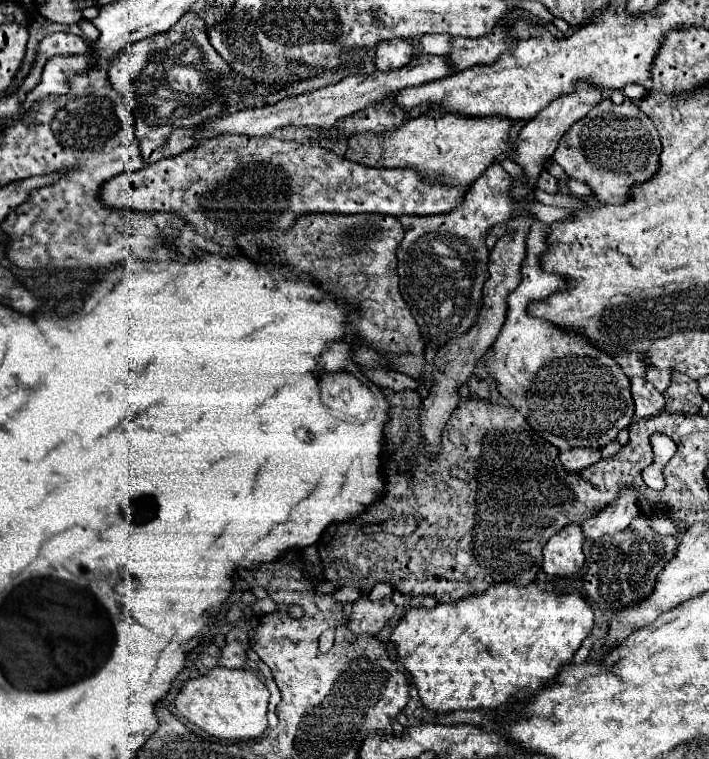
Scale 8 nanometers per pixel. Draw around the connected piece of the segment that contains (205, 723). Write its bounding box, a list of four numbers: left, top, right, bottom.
[176,667,270,739]

